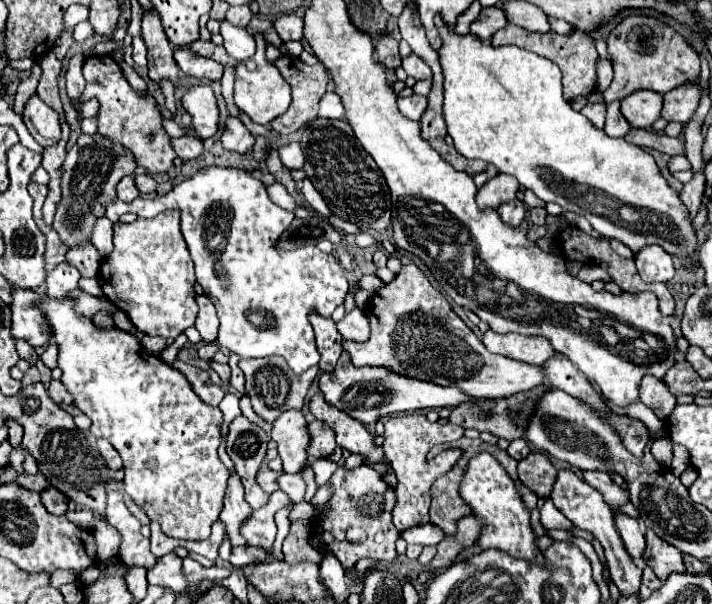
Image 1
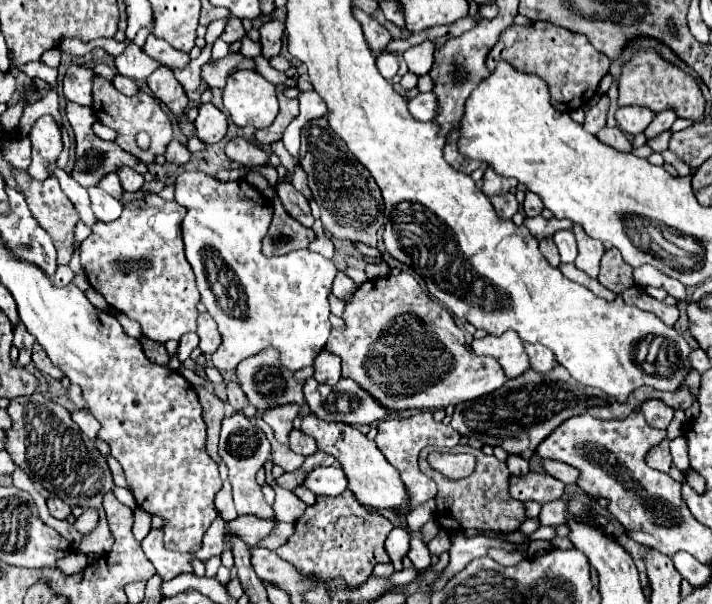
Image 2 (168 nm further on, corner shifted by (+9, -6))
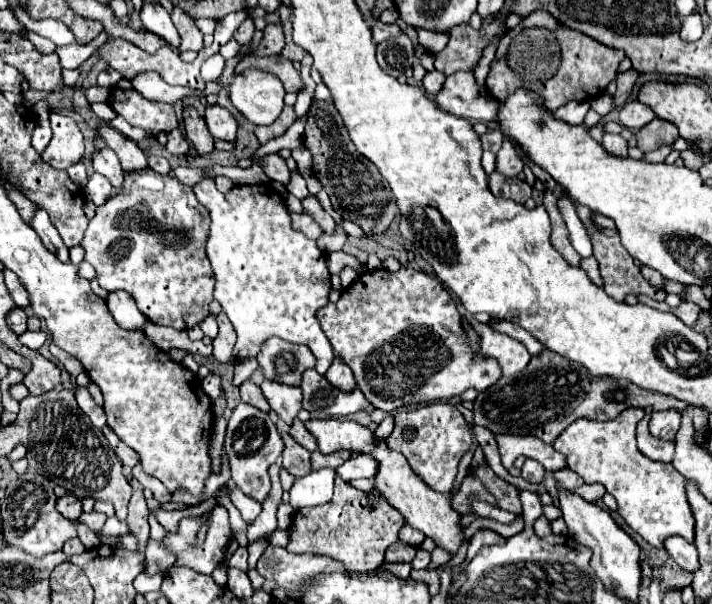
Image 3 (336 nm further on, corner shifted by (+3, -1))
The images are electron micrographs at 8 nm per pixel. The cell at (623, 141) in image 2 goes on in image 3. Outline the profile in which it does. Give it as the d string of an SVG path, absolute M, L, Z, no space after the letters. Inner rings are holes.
M604 133L604 139L602 139L602 147L608 151L608 153L614 153L614 155L620 155L620 157L628 157L628 143L622 135L614 135L614 133Z

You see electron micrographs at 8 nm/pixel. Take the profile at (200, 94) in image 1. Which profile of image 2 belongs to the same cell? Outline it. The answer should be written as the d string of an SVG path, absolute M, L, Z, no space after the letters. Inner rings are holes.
M202 104L198 118L194 120L196 126L196 136L204 142L204 144L216 144L226 136L228 130L228 122L226 116L214 106L214 104Z

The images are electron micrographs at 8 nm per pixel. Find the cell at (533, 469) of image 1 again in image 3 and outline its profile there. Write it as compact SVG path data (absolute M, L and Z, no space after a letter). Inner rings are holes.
M560 469L560 471L554 471L554 479L560 483L560 487L566 487L568 491L574 491L576 487L580 487L580 485L584 483L572 469Z

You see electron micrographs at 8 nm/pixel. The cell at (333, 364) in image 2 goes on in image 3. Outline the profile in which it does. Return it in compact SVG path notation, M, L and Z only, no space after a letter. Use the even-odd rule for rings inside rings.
M334 357L332 367L326 371L326 379L328 379L334 387L338 387L338 389L342 389L342 391L352 391L352 389L356 387L352 371L348 369L346 363L342 363L340 357Z

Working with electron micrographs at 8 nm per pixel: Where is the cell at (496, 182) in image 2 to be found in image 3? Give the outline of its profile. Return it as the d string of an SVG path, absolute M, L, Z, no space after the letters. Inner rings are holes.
M504 141L502 149L496 155L496 171L504 177L516 177L524 169L524 161L518 157L514 145L510 141Z

